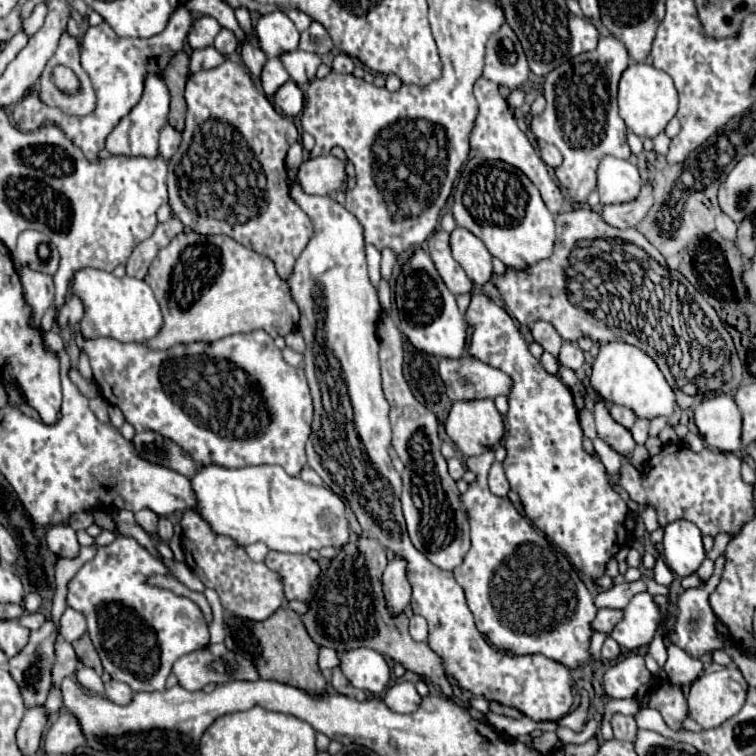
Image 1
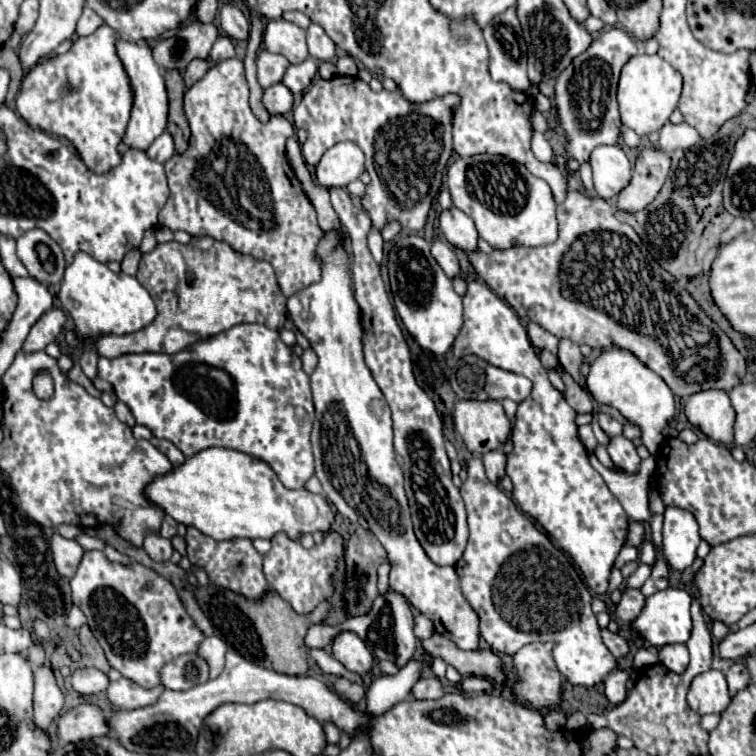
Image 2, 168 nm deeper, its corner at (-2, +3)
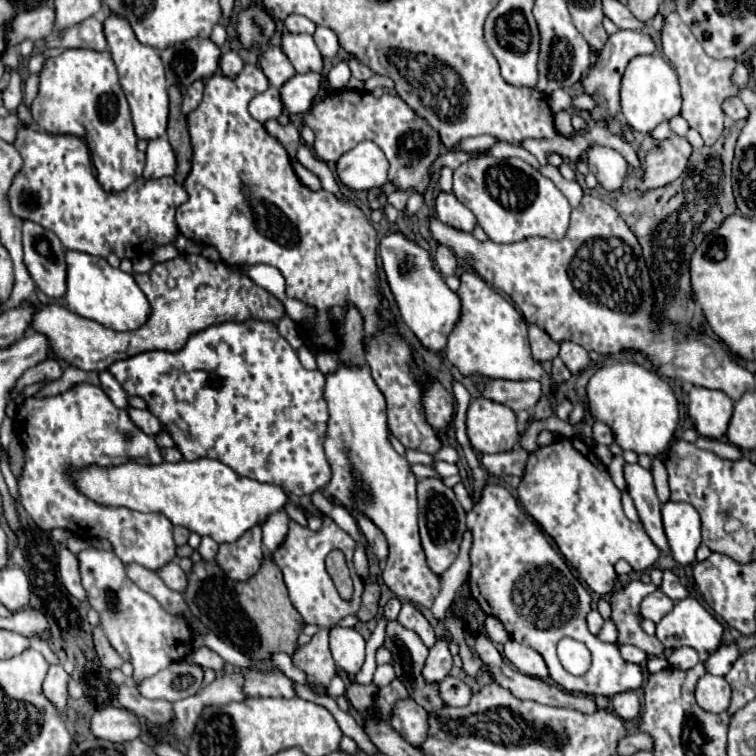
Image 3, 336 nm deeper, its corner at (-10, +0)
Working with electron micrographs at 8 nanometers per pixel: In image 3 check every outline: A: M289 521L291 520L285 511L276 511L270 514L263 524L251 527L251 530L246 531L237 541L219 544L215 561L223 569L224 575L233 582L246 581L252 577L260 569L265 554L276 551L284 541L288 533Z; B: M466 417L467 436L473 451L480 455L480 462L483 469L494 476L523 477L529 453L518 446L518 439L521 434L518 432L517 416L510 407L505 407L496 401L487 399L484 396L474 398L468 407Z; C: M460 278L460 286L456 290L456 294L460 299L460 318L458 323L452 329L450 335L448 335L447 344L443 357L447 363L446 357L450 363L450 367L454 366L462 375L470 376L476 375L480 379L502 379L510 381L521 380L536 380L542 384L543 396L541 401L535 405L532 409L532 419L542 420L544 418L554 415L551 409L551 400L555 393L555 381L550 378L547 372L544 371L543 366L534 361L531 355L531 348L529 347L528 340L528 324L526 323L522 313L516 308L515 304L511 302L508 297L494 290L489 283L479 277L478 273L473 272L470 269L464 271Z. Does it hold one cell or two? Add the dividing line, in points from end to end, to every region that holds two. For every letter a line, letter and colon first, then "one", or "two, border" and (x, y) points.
A: two, border (260, 525), (260, 540), (266, 552)
B: two, border (517, 445), (509, 450), (482, 453), (480, 455)
C: one

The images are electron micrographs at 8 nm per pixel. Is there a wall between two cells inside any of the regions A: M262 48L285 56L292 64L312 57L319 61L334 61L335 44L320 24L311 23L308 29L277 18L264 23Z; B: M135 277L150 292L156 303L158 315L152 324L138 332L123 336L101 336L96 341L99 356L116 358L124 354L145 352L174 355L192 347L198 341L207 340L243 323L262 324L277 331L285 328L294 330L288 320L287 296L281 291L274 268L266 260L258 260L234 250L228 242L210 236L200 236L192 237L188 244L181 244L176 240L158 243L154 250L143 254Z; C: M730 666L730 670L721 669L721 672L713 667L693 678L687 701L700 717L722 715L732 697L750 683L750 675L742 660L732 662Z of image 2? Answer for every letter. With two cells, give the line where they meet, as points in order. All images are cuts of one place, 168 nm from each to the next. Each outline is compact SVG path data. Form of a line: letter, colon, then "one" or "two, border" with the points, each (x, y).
A: two, border (305, 29), (305, 41), (309, 56)
B: one
C: two, border (724, 670), (727, 684), (731, 697)

